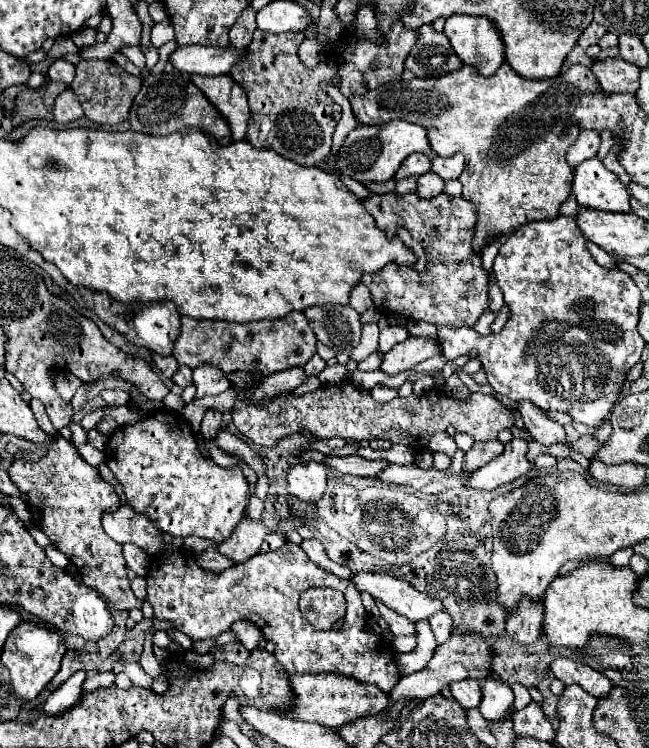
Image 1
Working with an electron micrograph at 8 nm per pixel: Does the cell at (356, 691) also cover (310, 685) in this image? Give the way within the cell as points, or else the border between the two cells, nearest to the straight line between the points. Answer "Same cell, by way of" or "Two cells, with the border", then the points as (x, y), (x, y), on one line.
Same cell, by way of (310, 683)

